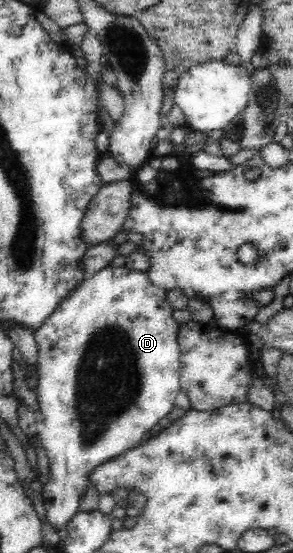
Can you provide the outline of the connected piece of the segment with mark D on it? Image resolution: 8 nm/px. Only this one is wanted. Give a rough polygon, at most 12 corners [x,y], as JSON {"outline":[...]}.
{"outline":[[105,267],[43,321],[46,521],[180,391],[179,322]]}

